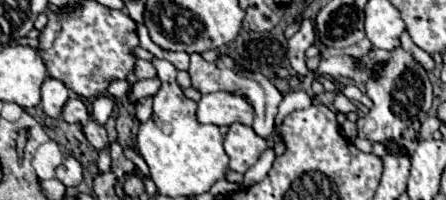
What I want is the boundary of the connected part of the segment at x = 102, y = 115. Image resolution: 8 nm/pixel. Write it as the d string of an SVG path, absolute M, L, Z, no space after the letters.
M98 96L92 104L92 118L94 122L98 122L100 126L106 124L106 120L110 118L112 114L112 108L114 108L114 102L110 96Z

